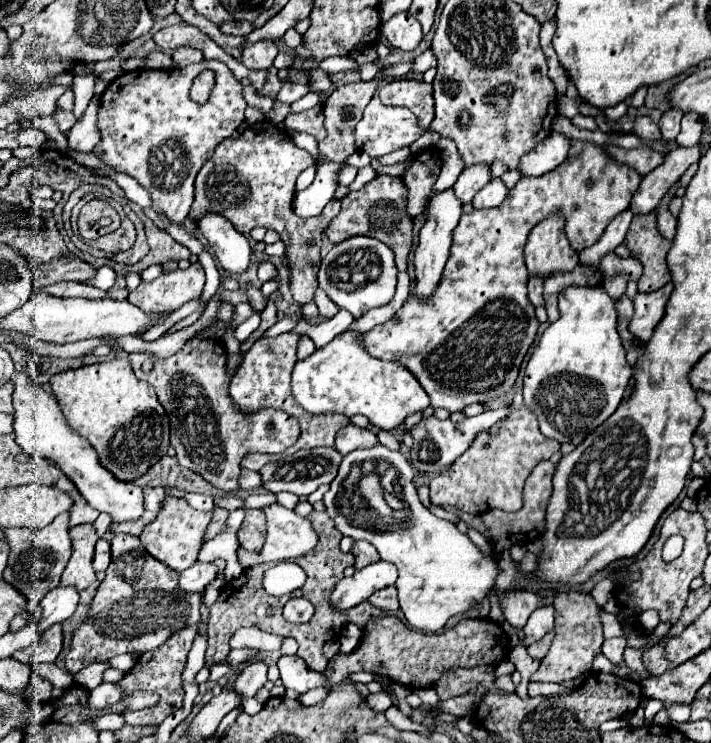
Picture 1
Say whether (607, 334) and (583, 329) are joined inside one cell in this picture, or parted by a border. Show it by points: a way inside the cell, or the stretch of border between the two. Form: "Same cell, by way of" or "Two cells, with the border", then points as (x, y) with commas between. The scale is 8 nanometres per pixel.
Same cell, by way of (595, 334)

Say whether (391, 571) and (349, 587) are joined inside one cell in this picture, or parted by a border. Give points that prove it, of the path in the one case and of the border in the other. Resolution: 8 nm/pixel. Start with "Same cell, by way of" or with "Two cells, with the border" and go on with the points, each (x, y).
Same cell, by way of (374, 580)

